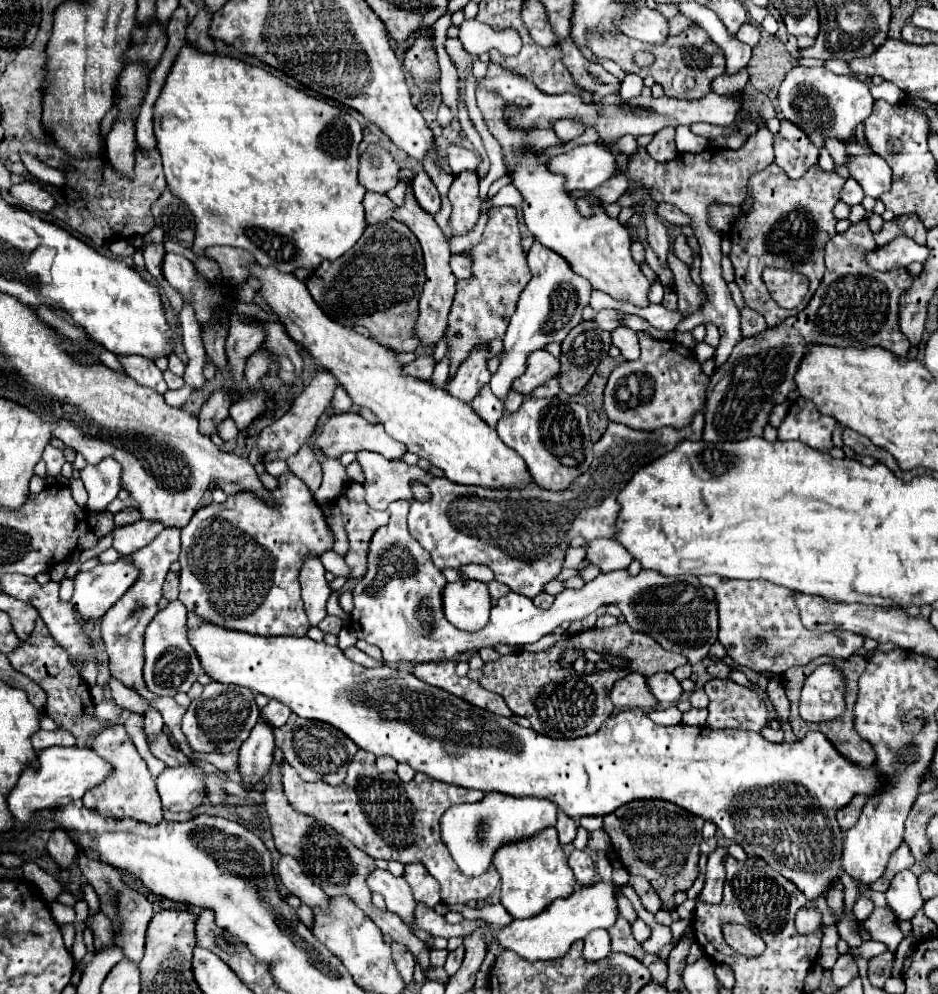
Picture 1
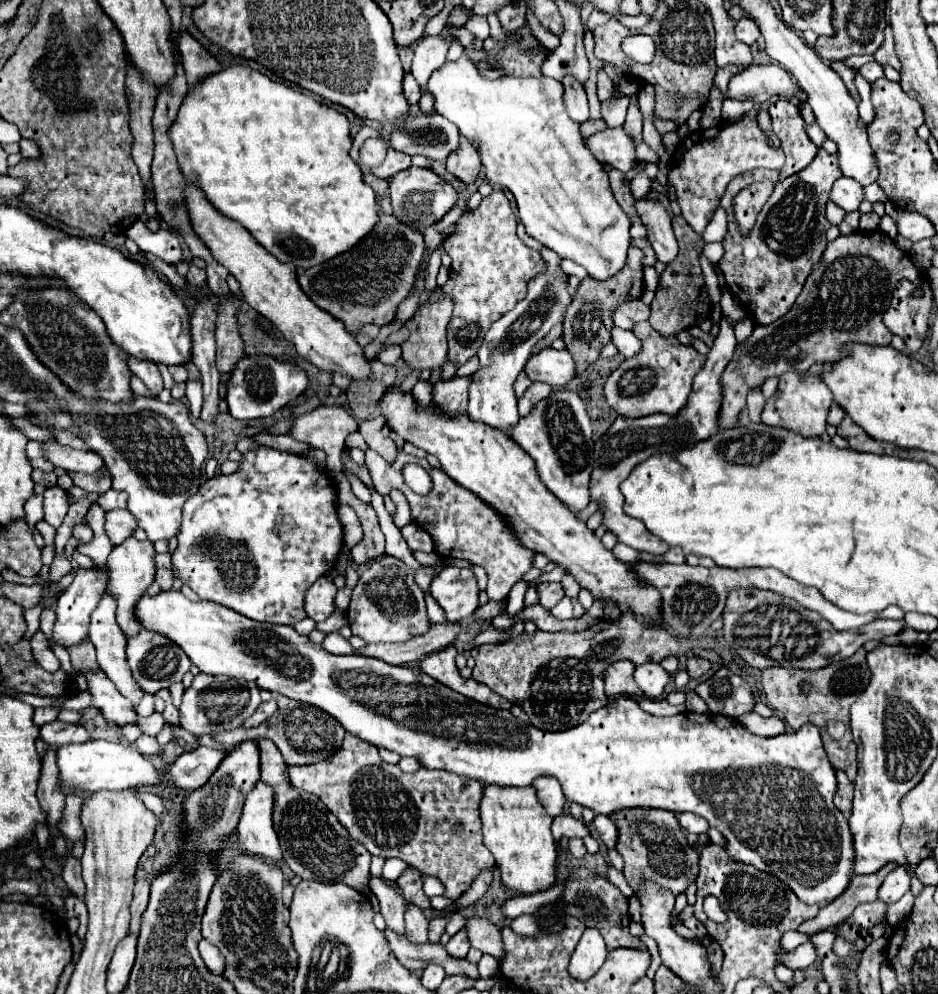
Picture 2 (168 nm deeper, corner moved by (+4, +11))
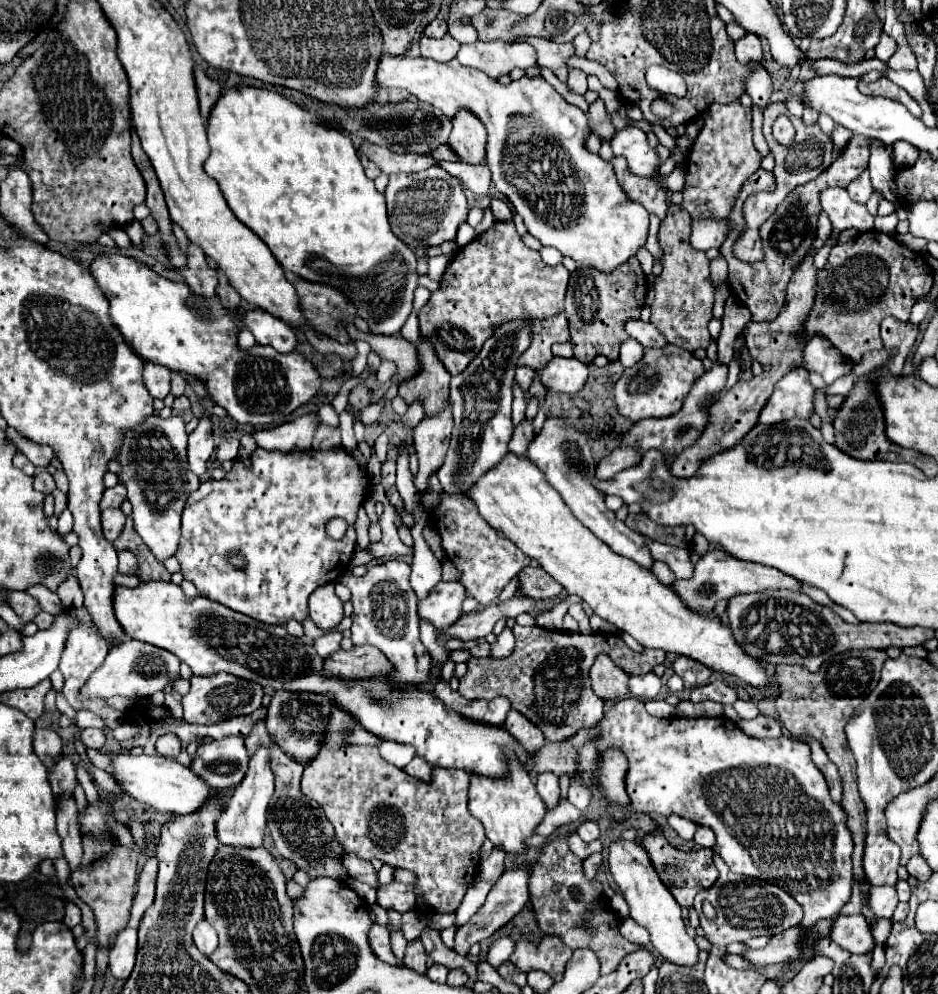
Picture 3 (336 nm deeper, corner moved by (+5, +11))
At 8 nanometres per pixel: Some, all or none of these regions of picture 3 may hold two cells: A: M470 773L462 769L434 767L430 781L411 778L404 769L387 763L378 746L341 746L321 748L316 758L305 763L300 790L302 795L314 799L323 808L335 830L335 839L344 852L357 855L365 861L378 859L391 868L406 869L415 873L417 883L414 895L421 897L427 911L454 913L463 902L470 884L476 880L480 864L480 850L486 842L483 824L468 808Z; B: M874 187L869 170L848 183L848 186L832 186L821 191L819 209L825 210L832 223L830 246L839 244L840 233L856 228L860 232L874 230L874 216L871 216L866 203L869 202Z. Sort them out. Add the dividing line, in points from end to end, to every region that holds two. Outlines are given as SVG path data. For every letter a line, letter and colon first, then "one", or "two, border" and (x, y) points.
A: one
B: two, border (845, 187), (846, 192), (856, 202), (865, 205)

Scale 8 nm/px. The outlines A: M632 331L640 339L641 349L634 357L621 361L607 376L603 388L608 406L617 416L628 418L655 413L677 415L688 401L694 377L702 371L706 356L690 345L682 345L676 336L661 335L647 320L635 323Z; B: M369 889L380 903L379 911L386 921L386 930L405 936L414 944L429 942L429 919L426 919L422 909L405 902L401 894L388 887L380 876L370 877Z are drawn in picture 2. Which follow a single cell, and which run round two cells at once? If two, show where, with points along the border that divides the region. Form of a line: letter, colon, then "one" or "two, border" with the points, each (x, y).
A: one
B: two, border (407, 902), (403, 915), (405, 935)

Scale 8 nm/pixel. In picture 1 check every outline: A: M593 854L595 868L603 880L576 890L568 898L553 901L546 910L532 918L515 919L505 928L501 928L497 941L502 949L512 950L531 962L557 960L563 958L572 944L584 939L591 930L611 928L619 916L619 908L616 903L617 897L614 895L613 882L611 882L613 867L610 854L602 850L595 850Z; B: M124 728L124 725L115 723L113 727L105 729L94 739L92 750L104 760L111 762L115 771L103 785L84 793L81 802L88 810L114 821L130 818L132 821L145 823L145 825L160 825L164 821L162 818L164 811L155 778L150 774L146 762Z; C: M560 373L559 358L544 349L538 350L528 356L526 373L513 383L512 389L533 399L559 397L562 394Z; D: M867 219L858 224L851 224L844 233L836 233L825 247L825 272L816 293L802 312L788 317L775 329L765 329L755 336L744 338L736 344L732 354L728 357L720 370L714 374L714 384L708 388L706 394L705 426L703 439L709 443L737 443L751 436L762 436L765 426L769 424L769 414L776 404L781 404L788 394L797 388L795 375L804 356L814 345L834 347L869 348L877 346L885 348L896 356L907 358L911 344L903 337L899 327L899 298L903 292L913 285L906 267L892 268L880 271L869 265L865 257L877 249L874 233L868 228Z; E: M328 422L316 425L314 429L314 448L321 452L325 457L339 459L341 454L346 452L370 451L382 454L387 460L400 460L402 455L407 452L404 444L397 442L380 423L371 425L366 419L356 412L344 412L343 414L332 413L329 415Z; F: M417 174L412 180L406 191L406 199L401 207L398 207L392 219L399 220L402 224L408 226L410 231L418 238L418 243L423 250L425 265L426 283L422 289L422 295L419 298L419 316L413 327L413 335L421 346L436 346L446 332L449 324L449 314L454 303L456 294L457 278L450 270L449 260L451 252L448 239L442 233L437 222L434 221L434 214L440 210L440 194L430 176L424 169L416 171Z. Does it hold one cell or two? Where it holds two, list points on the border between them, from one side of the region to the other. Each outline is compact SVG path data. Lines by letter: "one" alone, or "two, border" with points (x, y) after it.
A: one
B: one
C: two, border (558, 379), (551, 378), (536, 387), (529, 395)
D: one
E: one
F: two, border (410, 186), (415, 202), (432, 215)

